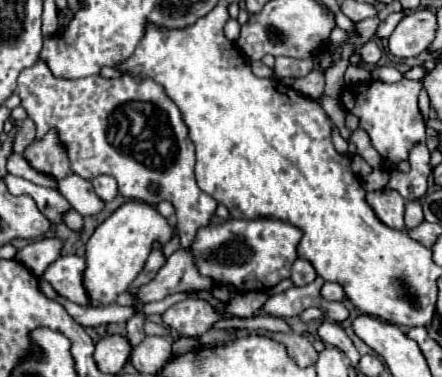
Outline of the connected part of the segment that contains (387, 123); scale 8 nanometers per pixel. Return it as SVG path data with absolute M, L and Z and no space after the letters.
M402 79L398 83L382 83L382 81L370 81L360 85L350 85L342 91L342 105L348 113L354 113L360 117L360 127L368 131L374 149L382 155L382 165L386 169L394 169L398 161L404 161L408 157L408 149L414 143L424 141L424 119L418 109L418 95L422 91L422 81Z

